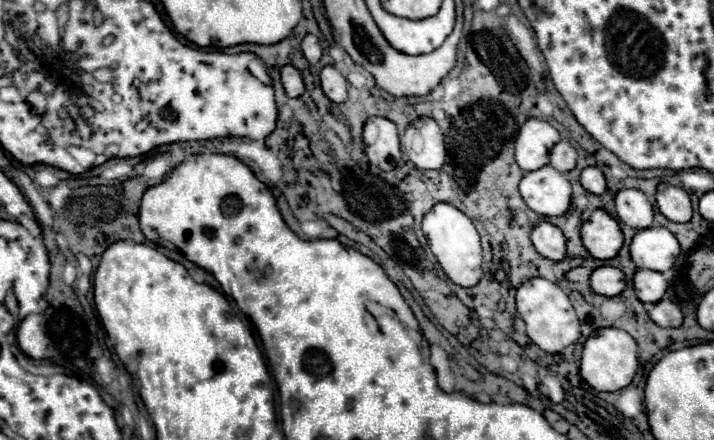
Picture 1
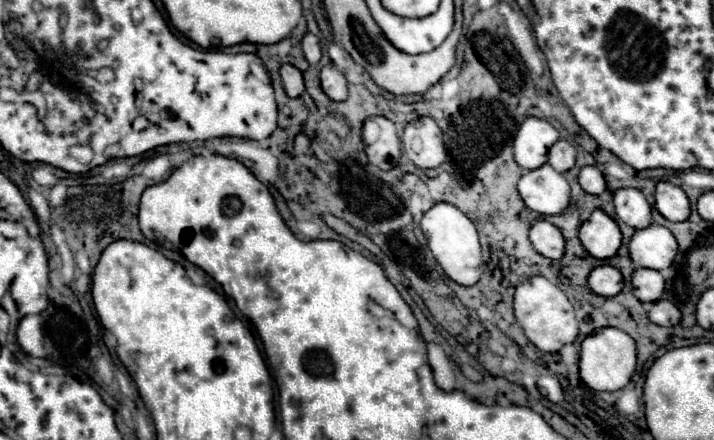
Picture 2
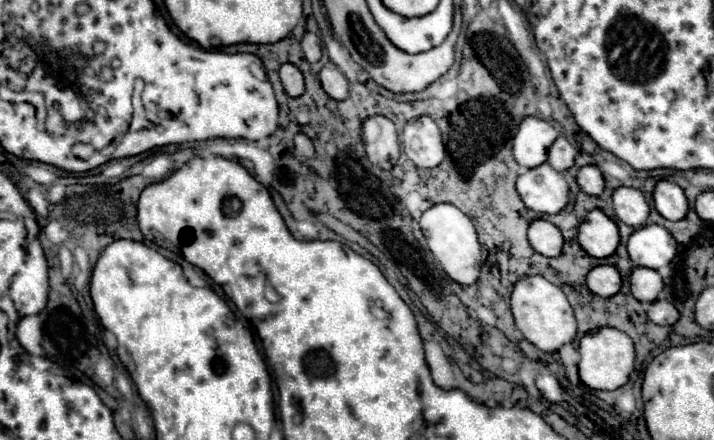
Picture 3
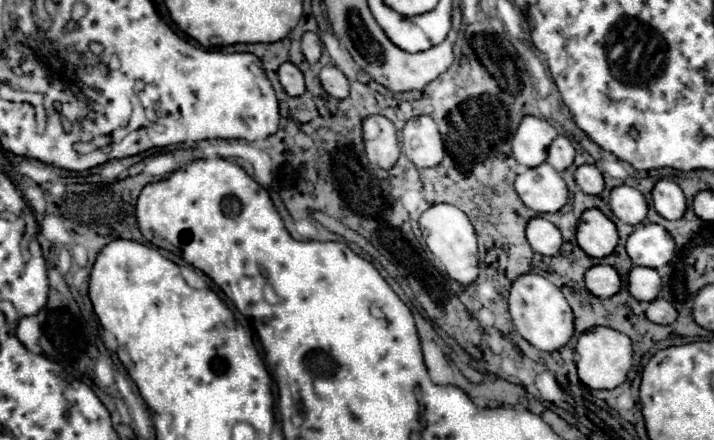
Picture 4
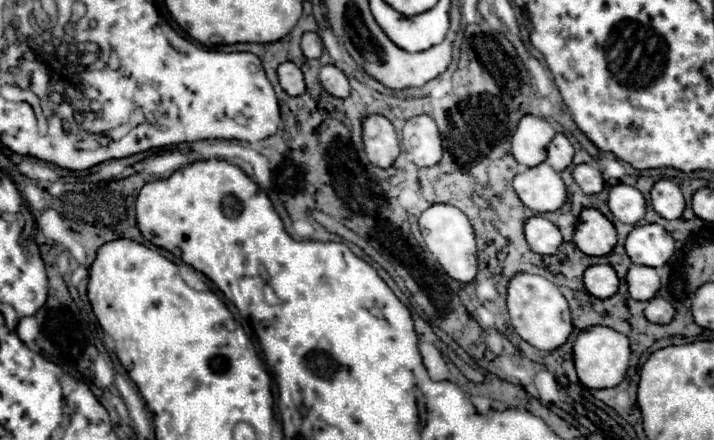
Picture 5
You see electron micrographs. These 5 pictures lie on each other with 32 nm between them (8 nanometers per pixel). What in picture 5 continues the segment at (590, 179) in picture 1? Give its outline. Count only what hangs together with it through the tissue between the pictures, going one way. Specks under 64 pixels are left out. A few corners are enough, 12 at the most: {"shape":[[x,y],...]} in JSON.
{"shape":[[590,164],[574,168],[574,180],[584,194],[598,194],[604,180]]}

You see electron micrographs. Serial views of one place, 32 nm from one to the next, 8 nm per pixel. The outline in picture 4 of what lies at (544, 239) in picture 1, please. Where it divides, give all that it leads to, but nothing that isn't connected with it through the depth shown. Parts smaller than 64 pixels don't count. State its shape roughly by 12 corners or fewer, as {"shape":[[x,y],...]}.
{"shape":[[542,216],[528,222],[532,250],[558,256],[560,230]]}

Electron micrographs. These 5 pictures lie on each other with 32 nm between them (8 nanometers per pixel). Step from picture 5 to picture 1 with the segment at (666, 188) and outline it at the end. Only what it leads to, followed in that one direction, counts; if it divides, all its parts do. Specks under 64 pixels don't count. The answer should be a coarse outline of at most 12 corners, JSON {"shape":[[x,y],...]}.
{"shape":[[660,184],[658,210],[672,222],[690,222],[690,194]]}

